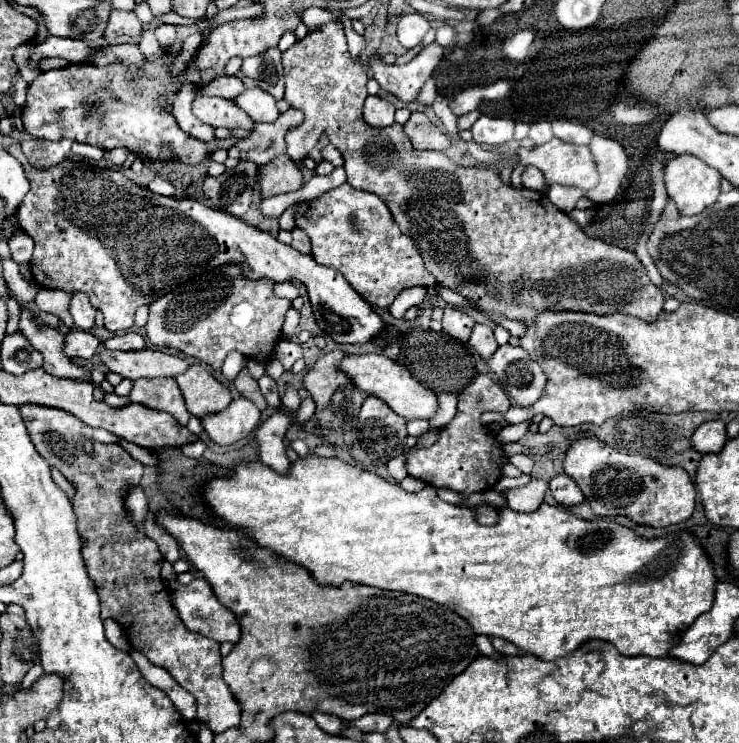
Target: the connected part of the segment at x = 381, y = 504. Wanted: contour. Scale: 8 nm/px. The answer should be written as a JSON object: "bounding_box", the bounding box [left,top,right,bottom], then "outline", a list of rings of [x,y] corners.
{"bounding_box":[201,455,715,661],"outline":[[[307,455],[291,463],[289,471],[277,473],[269,469],[261,461],[241,461],[233,467],[233,473],[229,477],[213,477],[209,479],[203,489],[201,489],[201,499],[205,507],[213,513],[217,519],[217,527],[221,529],[235,529],[249,537],[257,547],[273,551],[277,557],[281,557],[287,563],[295,563],[311,573],[311,577],[319,585],[343,585],[343,581],[353,581],[353,583],[363,583],[369,587],[385,589],[385,591],[401,591],[401,593],[411,593],[417,597],[425,597],[429,601],[447,605],[449,609],[455,609],[463,619],[469,621],[469,625],[487,637],[501,637],[505,641],[511,641],[517,645],[523,653],[531,653],[539,659],[545,661],[555,661],[559,657],[569,657],[575,649],[579,649],[585,641],[591,639],[601,639],[617,647],[617,651],[625,657],[637,657],[637,655],[647,655],[647,657],[665,657],[667,651],[679,641],[679,635],[705,611],[711,609],[713,605],[713,589],[715,589],[715,575],[713,567],[703,553],[701,545],[693,535],[687,531],[679,531],[677,535],[669,535],[665,539],[641,539],[637,537],[631,529],[621,527],[617,523],[607,523],[605,519],[599,519],[595,523],[583,521],[575,517],[569,511],[563,511],[559,507],[543,503],[537,511],[533,513],[517,513],[513,509],[499,509],[499,523],[493,527],[479,525],[475,521],[475,513],[469,507],[457,507],[451,503],[445,503],[437,497],[433,487],[425,487],[419,493],[407,493],[403,491],[397,483],[391,483],[377,473],[361,471],[337,457],[317,457],[317,455]]]}

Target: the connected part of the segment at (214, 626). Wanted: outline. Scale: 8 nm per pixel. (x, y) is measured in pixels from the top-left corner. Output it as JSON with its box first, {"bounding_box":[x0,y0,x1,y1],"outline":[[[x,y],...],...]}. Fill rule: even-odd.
{"bounding_box":[171,579,241,643],"outline":[[[195,579],[189,585],[179,585],[173,593],[171,593],[171,601],[175,605],[175,609],[179,611],[181,621],[185,623],[187,629],[197,631],[209,639],[215,639],[219,643],[229,641],[229,643],[237,643],[241,637],[241,625],[237,621],[237,617],[233,615],[231,609],[227,609],[225,605],[221,605],[211,589],[211,585],[205,579]]]}

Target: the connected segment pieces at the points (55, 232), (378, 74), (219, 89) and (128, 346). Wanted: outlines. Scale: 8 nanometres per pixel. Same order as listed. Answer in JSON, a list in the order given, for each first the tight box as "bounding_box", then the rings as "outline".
[{"bounding_box":[7,143,385,343],"outline":[[[13,143],[7,151],[23,165],[25,177],[31,183],[29,193],[17,207],[17,223],[35,241],[31,259],[31,273],[35,281],[49,289],[87,293],[91,305],[105,315],[105,329],[109,331],[127,331],[133,327],[135,309],[169,293],[173,285],[187,279],[187,273],[195,269],[215,269],[219,265],[239,265],[243,275],[249,279],[267,277],[275,283],[301,281],[307,287],[317,325],[337,343],[369,343],[385,327],[381,315],[375,313],[375,309],[369,307],[369,303],[363,301],[351,285],[347,285],[341,273],[315,263],[311,255],[303,255],[297,249],[279,243],[271,233],[259,231],[243,219],[211,209],[193,199],[157,195],[113,169],[103,169],[73,159],[65,159],[49,169],[35,169],[23,155],[19,143]]]},{"bounding_box":[371,42,444,103],"outline":[[[437,42],[427,45],[409,65],[383,65],[379,59],[371,59],[373,77],[379,81],[387,95],[399,97],[403,103],[411,103],[443,59],[444,48]]]},{"bounding_box":[199,77,245,99],"outline":[[[217,77],[211,85],[207,87],[201,87],[199,93],[201,95],[219,95],[219,97],[225,97],[225,99],[231,99],[233,95],[237,97],[241,91],[245,89],[245,85],[237,79],[237,77]]]},{"bounding_box":[103,331,145,351],"outline":[[[127,331],[125,335],[115,335],[111,339],[107,339],[103,343],[107,349],[119,349],[119,351],[139,351],[145,349],[145,339],[135,333],[135,331]]]}]

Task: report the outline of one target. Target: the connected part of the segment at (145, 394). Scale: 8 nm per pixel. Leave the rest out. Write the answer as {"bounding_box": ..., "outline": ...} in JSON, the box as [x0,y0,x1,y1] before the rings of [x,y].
{"bounding_box":[129,377,191,425],"outline":[[[161,377],[161,381],[147,381],[147,379],[133,381],[129,399],[133,403],[141,403],[141,405],[157,409],[157,411],[167,411],[181,425],[187,425],[187,421],[191,417],[191,413],[185,407],[185,399],[179,391],[179,385],[167,377]]]}

